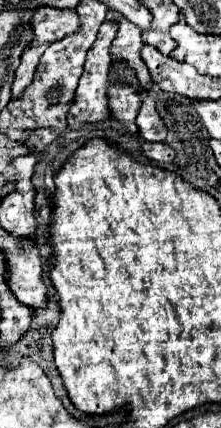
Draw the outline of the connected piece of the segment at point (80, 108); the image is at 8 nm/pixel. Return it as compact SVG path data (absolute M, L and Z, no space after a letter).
M103 22L101 24L101 30L97 34L97 40L87 50L85 70L83 70L83 76L79 80L77 92L75 92L75 104L69 108L69 114L67 114L69 128L73 128L73 130L81 130L85 124L95 124L95 122L101 122L101 120L109 118L109 98L107 98L109 68L111 68L109 46L111 46L111 42L115 38L115 32L117 32L117 26L113 26L111 22Z

